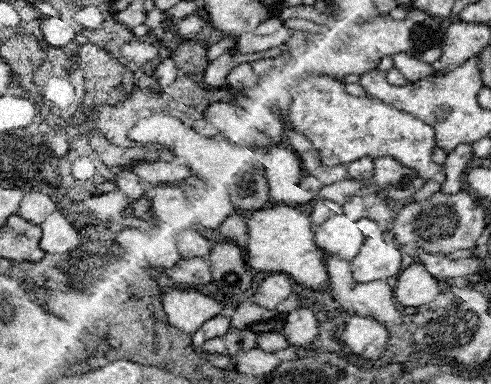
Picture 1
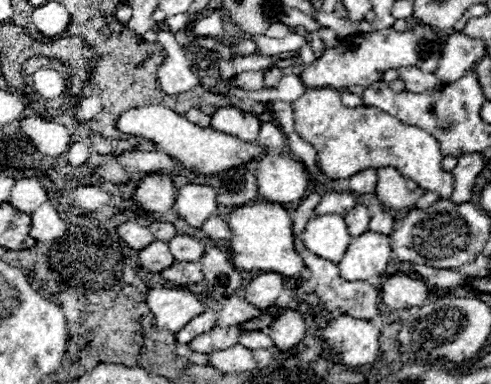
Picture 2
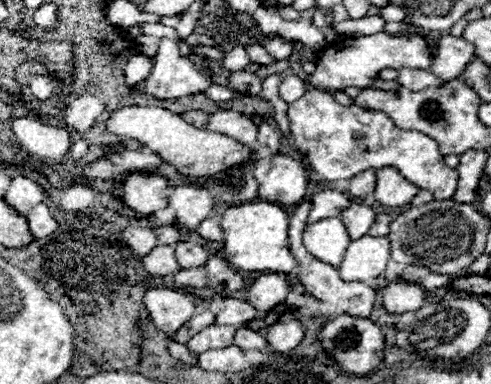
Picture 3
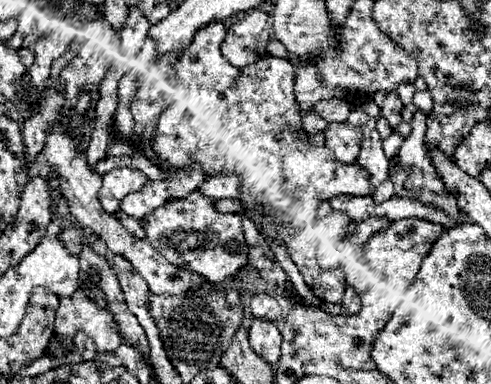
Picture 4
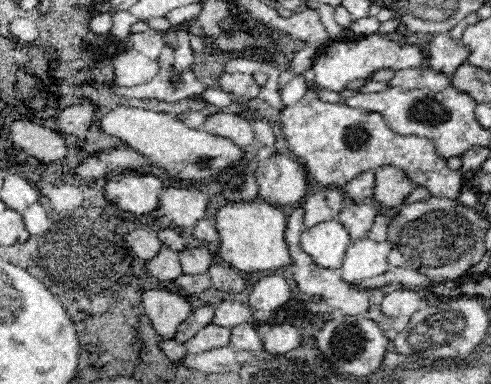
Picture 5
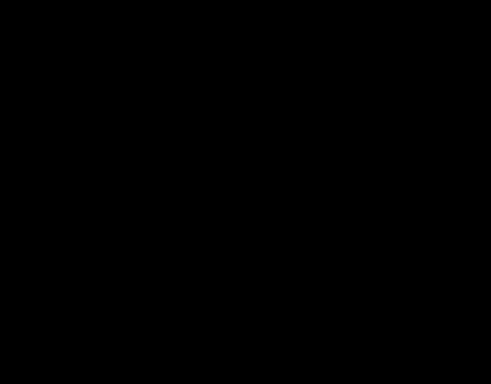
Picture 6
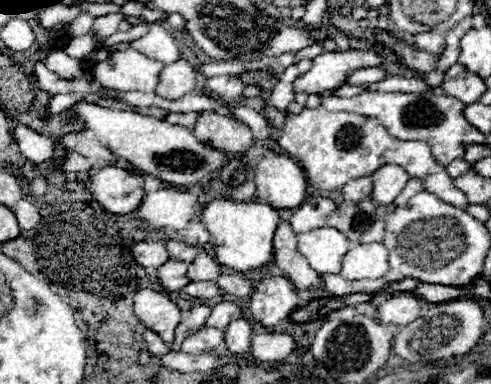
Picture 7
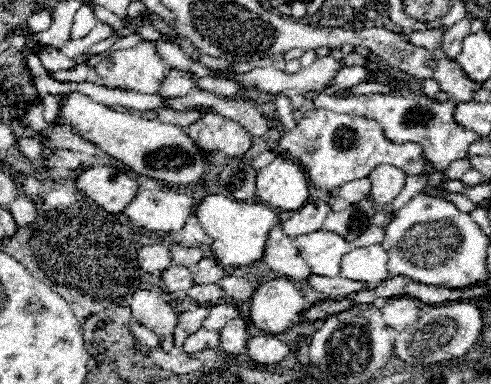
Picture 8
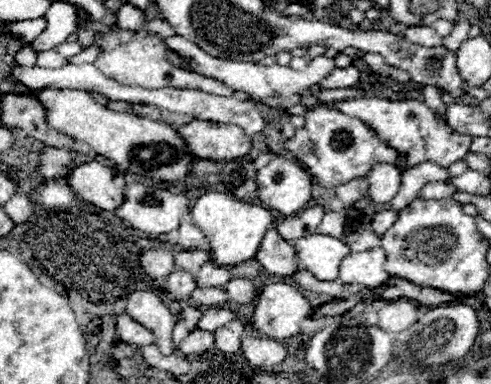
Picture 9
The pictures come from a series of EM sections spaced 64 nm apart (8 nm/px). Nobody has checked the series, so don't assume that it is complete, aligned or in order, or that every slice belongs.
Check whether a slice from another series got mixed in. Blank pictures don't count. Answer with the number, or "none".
4

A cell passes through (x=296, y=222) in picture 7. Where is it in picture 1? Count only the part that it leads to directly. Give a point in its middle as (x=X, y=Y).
(x=340, y=192)

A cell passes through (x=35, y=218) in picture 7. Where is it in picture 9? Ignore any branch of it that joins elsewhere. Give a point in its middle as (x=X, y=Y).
(x=19, y=208)

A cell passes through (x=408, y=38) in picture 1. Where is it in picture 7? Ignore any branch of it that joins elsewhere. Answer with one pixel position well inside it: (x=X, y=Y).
(x=329, y=71)

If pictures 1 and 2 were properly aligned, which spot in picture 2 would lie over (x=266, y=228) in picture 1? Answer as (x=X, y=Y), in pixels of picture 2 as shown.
(x=254, y=226)

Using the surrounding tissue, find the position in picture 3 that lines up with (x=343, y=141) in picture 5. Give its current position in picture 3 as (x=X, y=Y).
(x=343, y=141)

